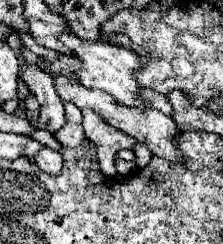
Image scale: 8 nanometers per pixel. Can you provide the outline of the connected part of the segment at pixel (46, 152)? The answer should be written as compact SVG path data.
M44 146L38 156L34 156L34 162L44 170L44 172L50 172L50 174L60 174L62 170L62 156L56 152L56 150L50 150L48 146Z

